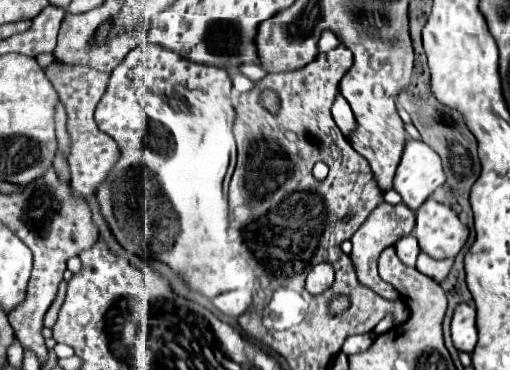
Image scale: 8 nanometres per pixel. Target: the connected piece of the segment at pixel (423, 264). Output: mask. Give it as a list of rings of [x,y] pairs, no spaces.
[[[419,254],[417,258],[417,270],[423,272],[425,276],[433,278],[435,282],[443,282],[447,278],[447,274],[451,272],[451,266],[453,266],[453,260],[451,258],[445,258],[445,260],[435,260],[427,254]]]

